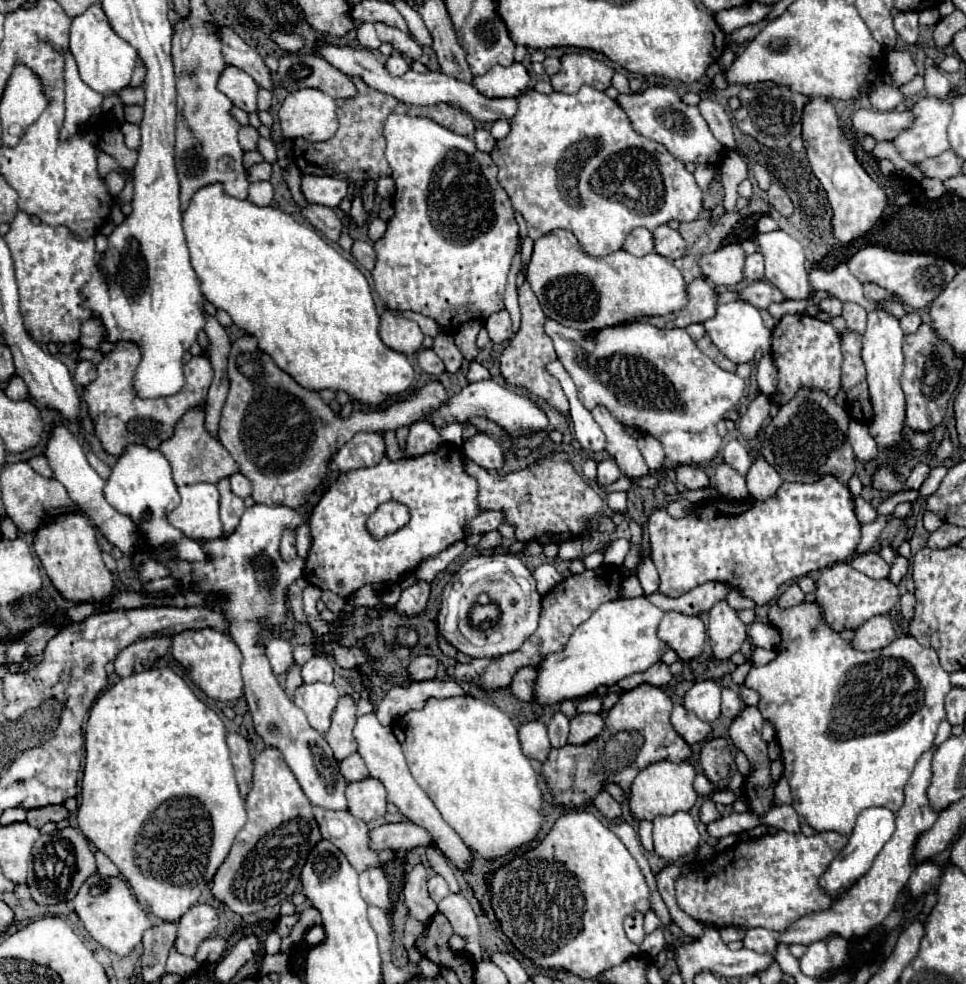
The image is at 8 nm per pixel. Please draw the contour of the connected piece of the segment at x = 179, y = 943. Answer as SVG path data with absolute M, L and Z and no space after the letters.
M194 904L178 922L176 948L184 956L194 956L196 948L210 938L218 926L218 914L208 904Z

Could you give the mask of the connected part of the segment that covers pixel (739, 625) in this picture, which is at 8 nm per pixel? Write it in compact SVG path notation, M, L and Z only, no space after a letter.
M720 600L710 608L708 638L718 660L728 660L748 638L746 624L738 618L738 610L732 608L726 600Z

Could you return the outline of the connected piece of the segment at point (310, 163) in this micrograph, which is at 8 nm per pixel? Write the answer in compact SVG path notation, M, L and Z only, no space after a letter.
M350 76L350 80L356 86L356 96L346 98L344 106L338 108L338 122L340 128L336 132L336 136L328 142L308 142L304 138L296 138L292 144L292 152L294 152L294 164L300 168L302 174L316 174L316 176L332 176L332 178L340 178L348 184L348 200L354 198L354 190L360 188L360 196L364 202L364 210L372 212L374 206L374 196L376 196L376 180L382 176L390 176L392 170L384 158L384 138L382 138L382 128L384 122L390 114L408 114L408 116L424 116L424 118L432 118L434 122L438 122L440 126L474 138L474 122L470 118L470 114L466 114L460 108L454 108L450 104L436 104L436 106L412 106L412 104L404 104L400 100L396 100L394 96L382 94L370 86L366 86L366 82L362 82L362 78L354 78Z

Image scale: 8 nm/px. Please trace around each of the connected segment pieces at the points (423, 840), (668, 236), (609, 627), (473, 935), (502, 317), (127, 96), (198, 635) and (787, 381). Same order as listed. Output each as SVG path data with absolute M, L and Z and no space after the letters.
M402 820L398 824L384 824L370 832L370 846L380 850L408 852L416 846L434 846L434 838L422 826L416 826L410 820Z
M664 224L664 226L658 226L652 234L656 236L656 252L658 254L662 254L664 258L670 258L670 260L678 260L684 256L686 242L678 230L672 230L670 226Z
M646 596L602 604L576 628L562 652L550 654L550 658L542 662L542 670L538 670L538 694L534 694L536 700L540 704L554 704L582 698L592 694L598 686L612 686L630 674L648 670L670 650L670 646L658 638L660 618L662 610L650 604Z
M450 894L438 904L438 910L450 920L454 934L462 936L466 940L464 952L474 960L480 962L482 950L480 950L480 928L474 910L470 908L468 900L462 894Z
M506 310L494 312L486 320L486 328L488 328L492 342L506 342L512 338L512 322L510 322L510 314Z
M126 86L124 90L120 90L120 100L124 104L144 104L144 88L138 86L138 88L132 88L132 86Z
M210 628L184 630L172 636L172 654L188 670L194 684L198 684L208 698L230 702L242 696L242 674L240 674L242 652L238 650L238 646L230 636Z
M786 314L772 330L772 360L778 386L770 396L778 406L790 402L800 388L816 388L834 398L840 390L840 332L830 324L808 314Z

